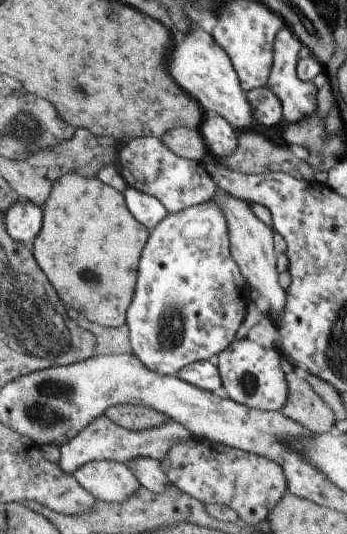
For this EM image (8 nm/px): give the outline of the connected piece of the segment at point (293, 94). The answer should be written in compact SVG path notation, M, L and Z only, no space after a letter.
M280 28L274 37L272 49L272 64L269 75L267 76L266 86L270 92L278 98L282 108L282 116L287 122L298 122L304 120L306 116L310 116L315 112L316 105L316 91L312 81L302 82L296 76L295 66L298 59L298 52L300 52L300 41L288 28Z

